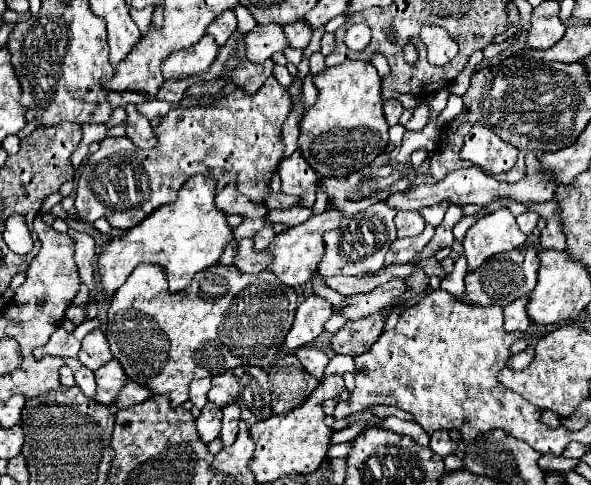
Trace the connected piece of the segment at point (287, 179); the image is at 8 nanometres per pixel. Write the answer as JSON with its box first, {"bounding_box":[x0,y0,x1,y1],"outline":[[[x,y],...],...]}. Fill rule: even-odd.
{"bounding_box":[278,150,318,206],"outline":[[[296,150],[292,156],[282,158],[278,176],[282,178],[282,192],[296,196],[302,206],[314,204],[314,192],[318,184],[316,172],[310,168],[310,164],[302,158],[302,152]]]}

